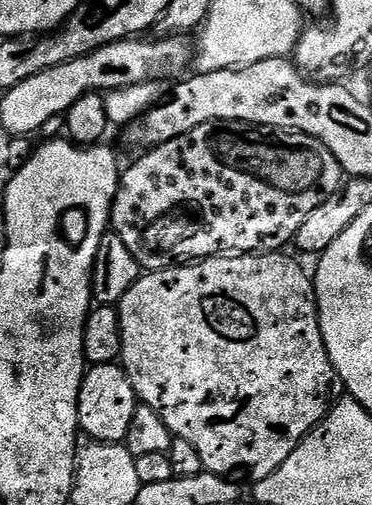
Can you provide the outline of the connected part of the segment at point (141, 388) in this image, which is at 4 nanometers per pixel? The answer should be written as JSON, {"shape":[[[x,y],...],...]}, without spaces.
{"shape":[[[276,251],[273,253],[245,253],[242,255],[220,255],[217,257],[209,257],[206,261],[198,263],[188,263],[185,265],[177,265],[169,269],[157,269],[147,271],[140,276],[137,283],[133,283],[133,287],[129,287],[129,291],[125,291],[125,295],[119,301],[117,306],[119,311],[119,322],[121,323],[121,331],[123,332],[123,355],[121,364],[124,370],[127,371],[127,378],[130,379],[131,385],[135,388],[136,398],[142,404],[153,407],[153,411],[157,411],[157,415],[161,415],[161,419],[165,419],[165,423],[169,427],[169,431],[176,438],[185,440],[191,443],[197,449],[197,454],[200,456],[198,464],[202,466],[208,473],[221,473],[231,475],[234,469],[252,469],[255,472],[256,478],[268,477],[273,475],[273,471],[277,471],[277,467],[281,467],[281,463],[285,463],[285,459],[289,459],[289,455],[299,446],[300,441],[319,424],[327,415],[329,402],[331,397],[331,381],[333,382],[333,370],[331,368],[331,360],[327,354],[327,348],[323,342],[321,335],[321,323],[319,322],[319,305],[315,302],[315,286],[312,278],[294,261],[291,257],[283,257],[282,252]]]}

